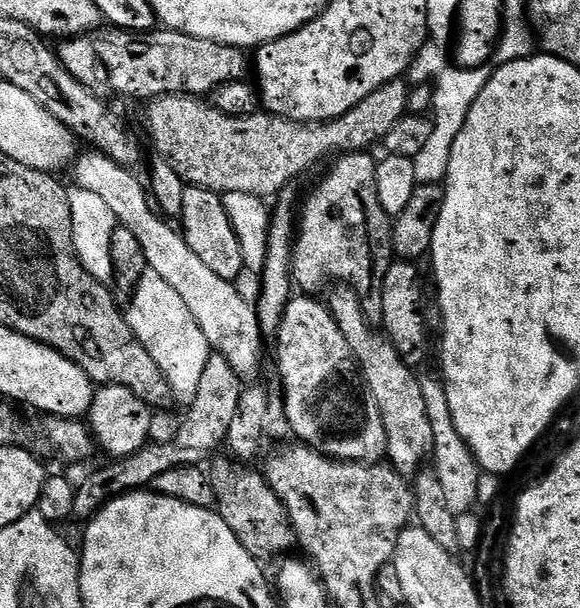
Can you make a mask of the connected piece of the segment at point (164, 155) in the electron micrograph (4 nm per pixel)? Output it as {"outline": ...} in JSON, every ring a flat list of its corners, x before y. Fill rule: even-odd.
{"outline":[[395,78,389,84,381,84,381,88,377,88,377,92,369,92,369,96,361,100,361,104,349,108,349,112,339,118,331,118,328,122,291,122,288,118,279,118,276,114,266,112,253,116,225,116,225,112,202,97,166,94,146,103,147,130,159,153,156,155,169,163,173,172,177,172,177,176,181,176,186,185,209,188,220,196,229,192,249,192,249,196,271,200,288,189,294,178,301,177,306,170,313,169,322,158,327,158,330,154,342,156,370,151,370,146,378,147,383,138,389,136,389,128,408,113,411,86,405,83,403,78]]}

